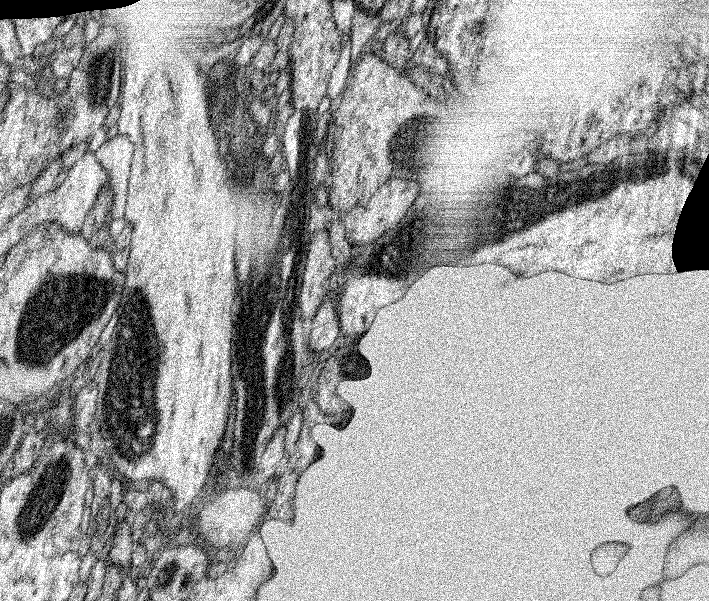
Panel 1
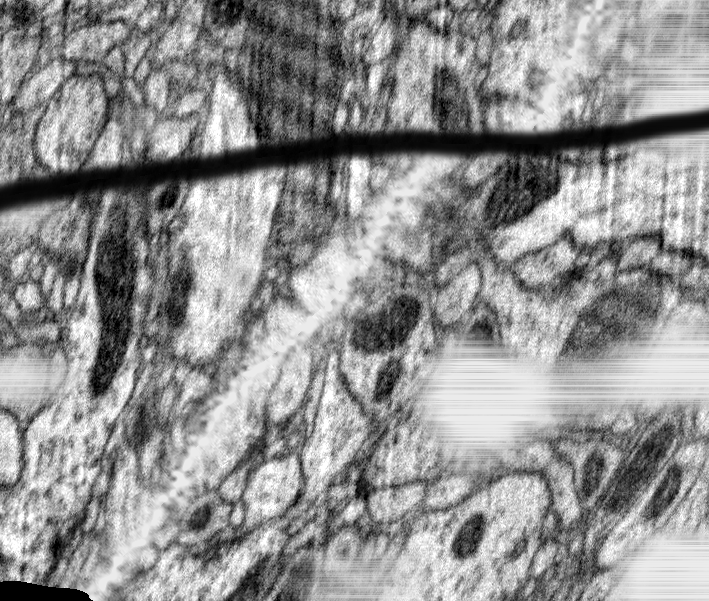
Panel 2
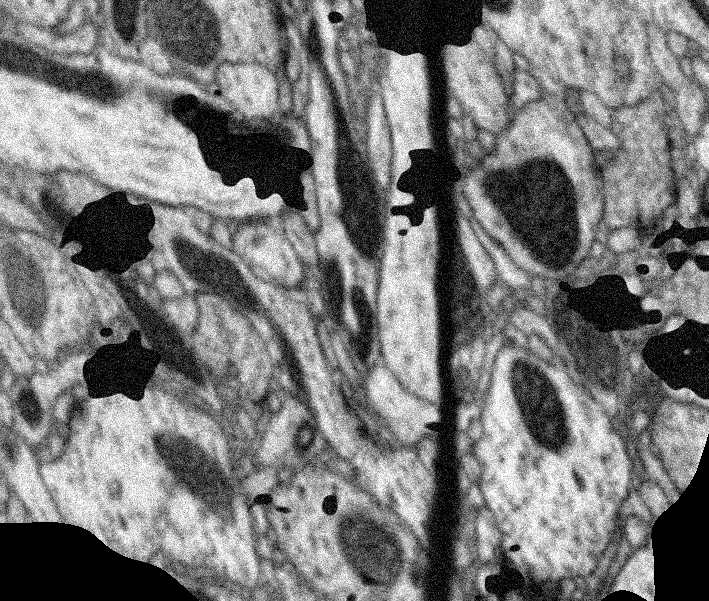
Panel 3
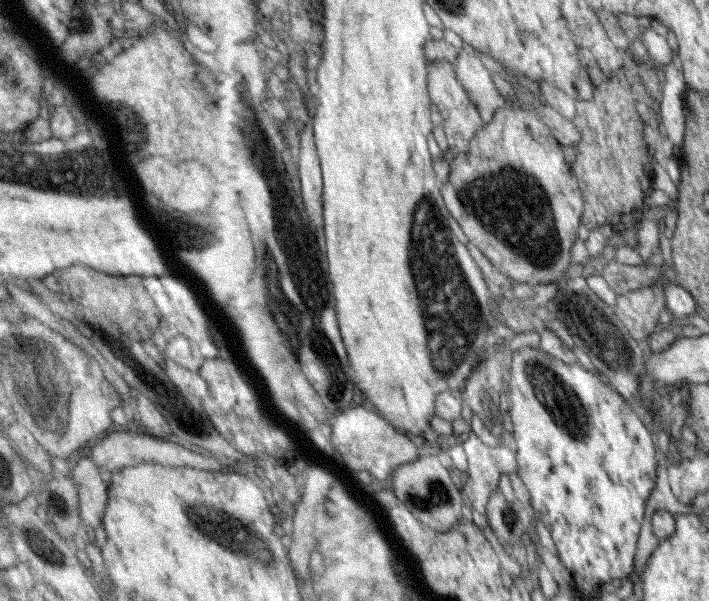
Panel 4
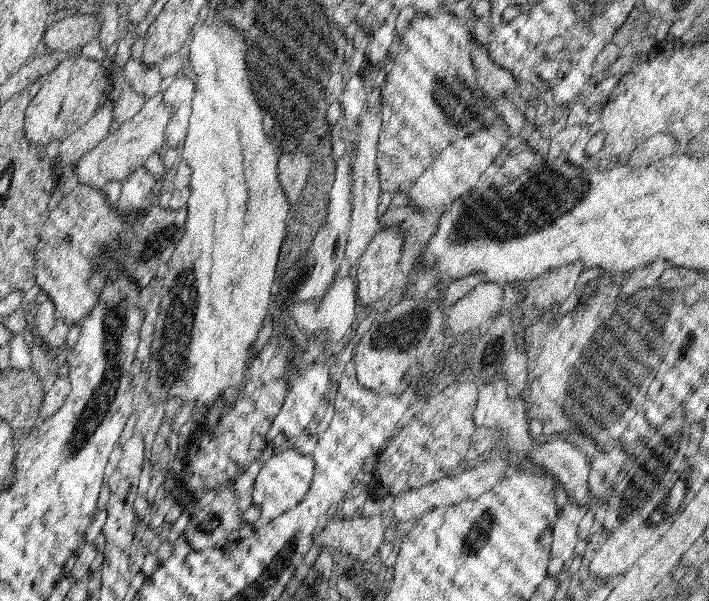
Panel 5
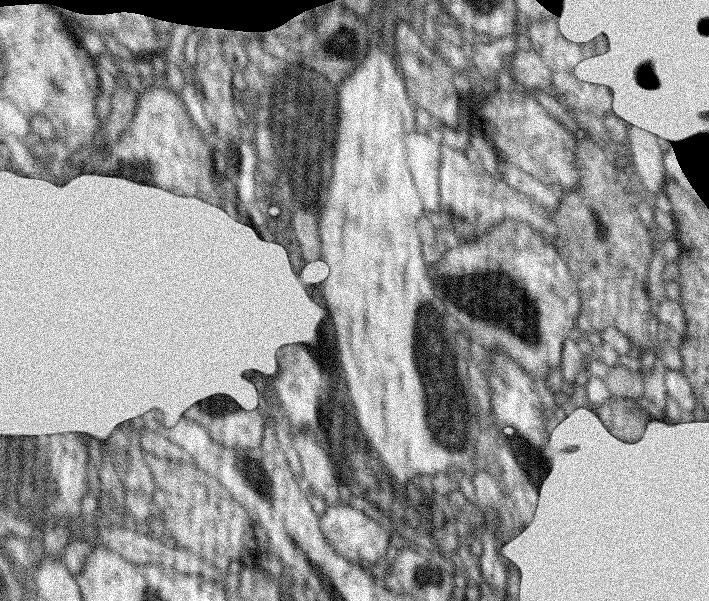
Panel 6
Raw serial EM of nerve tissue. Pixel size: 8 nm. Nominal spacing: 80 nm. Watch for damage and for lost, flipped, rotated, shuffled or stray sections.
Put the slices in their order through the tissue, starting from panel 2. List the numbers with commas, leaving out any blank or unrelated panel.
2, 5, 6, 1, 4, 3

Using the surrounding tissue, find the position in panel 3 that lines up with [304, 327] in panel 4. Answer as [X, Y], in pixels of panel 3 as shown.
[353, 282]

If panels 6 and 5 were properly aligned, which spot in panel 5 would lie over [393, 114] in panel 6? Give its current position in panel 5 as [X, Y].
[207, 56]

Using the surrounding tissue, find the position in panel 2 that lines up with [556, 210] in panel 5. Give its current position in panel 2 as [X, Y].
[544, 190]

